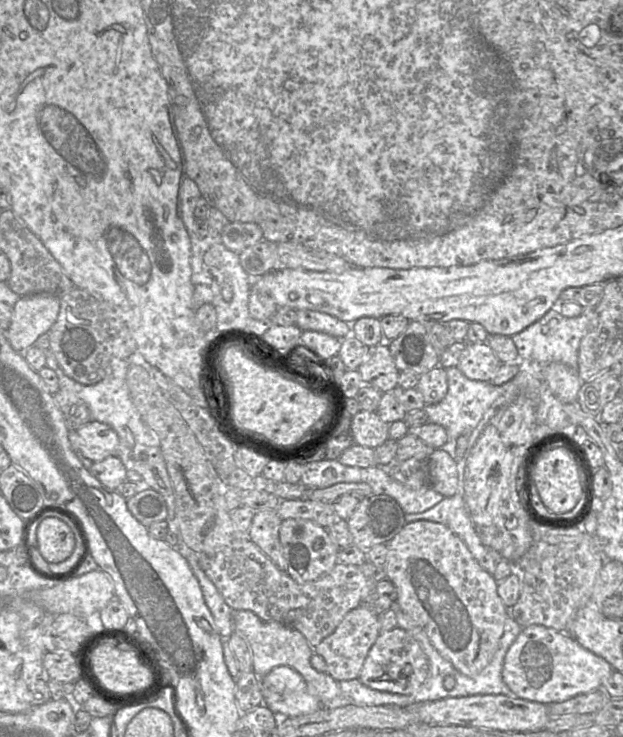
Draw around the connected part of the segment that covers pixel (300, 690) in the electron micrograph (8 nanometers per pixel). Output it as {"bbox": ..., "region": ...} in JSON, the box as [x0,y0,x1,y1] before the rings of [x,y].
{"bbox":[260,666,322,718],"region":[[[277,666],[260,677],[263,704],[280,718],[316,712],[322,707],[312,695],[303,677],[287,666]]]}

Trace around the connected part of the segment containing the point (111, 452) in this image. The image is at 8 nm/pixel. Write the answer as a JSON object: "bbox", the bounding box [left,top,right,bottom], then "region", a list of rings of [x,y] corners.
{"bbox":[75,420,119,462],"region":[[[91,420],[75,430],[75,433],[79,451],[84,458],[100,462],[117,455],[119,437],[108,424]]]}

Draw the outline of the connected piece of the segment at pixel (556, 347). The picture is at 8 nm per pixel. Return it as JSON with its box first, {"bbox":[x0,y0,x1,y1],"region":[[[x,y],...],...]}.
{"bbox":[512,284,603,371],"region":[[[592,284],[583,287],[564,289],[557,301],[576,302],[583,307],[578,317],[566,317],[549,310],[542,318],[526,329],[512,336],[513,342],[521,357],[520,371],[541,371],[544,365],[553,362],[563,363],[577,368],[577,357],[582,338],[596,325],[596,306],[603,296],[603,284]]]}

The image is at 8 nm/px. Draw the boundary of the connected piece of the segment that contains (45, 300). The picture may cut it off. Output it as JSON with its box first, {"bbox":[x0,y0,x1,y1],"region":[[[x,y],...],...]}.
{"bbox":[5,294,60,353],"region":[[[37,294],[20,297],[12,306],[11,323],[5,331],[10,345],[19,353],[34,346],[36,340],[50,330],[60,309],[57,295]]]}

